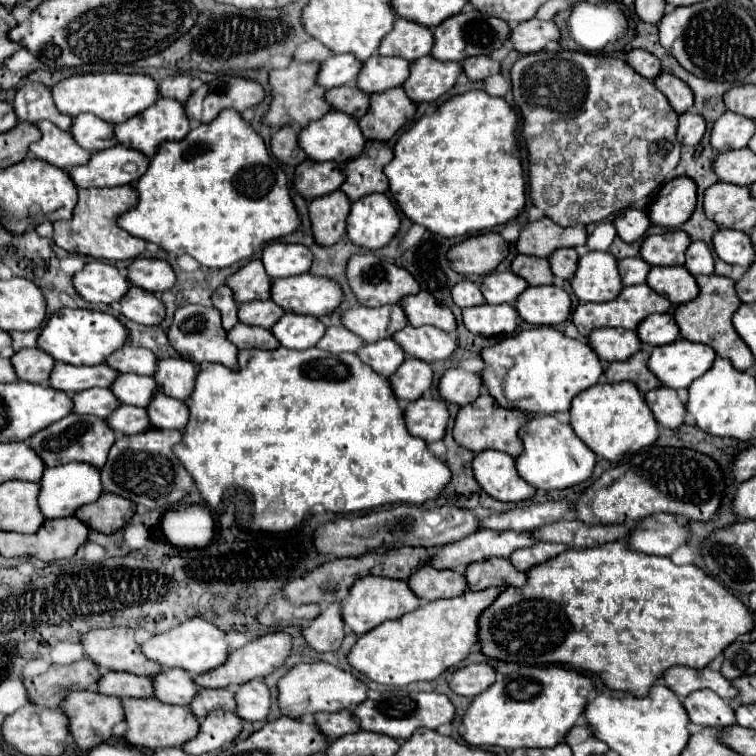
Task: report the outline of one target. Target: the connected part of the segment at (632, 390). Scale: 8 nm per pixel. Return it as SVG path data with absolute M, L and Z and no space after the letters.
M631 382L595 384L587 388L573 398L569 414L569 424L579 440L599 458L605 458L609 462L619 462L621 458L639 452L641 448L653 444L659 436L657 422L643 400L643 394Z

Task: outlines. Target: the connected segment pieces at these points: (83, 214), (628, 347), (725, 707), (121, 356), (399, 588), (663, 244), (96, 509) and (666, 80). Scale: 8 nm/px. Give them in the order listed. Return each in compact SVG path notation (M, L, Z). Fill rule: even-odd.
M131 184L117 186L117 188L79 190L79 202L73 210L73 220L53 224L53 242L71 254L83 254L83 256L93 256L93 258L103 258L103 260L137 258L137 256L129 256L129 254L143 254L147 242L127 234L115 222L117 216L123 210L131 208L135 202L137 202L137 194Z
M617 328L593 330L587 338L587 344L595 350L601 362L627 360L641 348L635 330L617 330Z
M697 690L683 700L683 706L691 718L691 722L701 726L717 726L727 728L735 724L735 712L729 702L713 694L711 690Z
M123 346L123 348L115 350L109 358L105 358L105 364L117 372L133 372L133 374L153 376L157 358L147 348Z
M365 576L353 584L349 598L343 602L343 620L355 634L365 634L385 620L397 620L403 614L417 610L421 604L421 598L409 590L409 584L405 580Z
M683 230L647 236L641 244L641 258L651 266L681 266L689 244L691 240Z
M103 492L97 502L85 504L81 506L81 510L75 512L75 516L81 518L81 522L85 522L91 530L103 534L113 534L121 530L131 520L133 514L135 514L133 502L109 492Z
M659 74L653 82L665 94L665 98L669 100L669 104L673 106L677 114L683 114L693 106L695 98L693 98L691 88L679 78L675 78L673 74Z

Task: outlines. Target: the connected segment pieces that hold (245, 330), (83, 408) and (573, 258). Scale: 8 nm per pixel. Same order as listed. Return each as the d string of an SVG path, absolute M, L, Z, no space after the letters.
M237 324L233 330L227 332L227 338L237 346L237 348L265 348L273 350L279 346L271 330L259 328L259 326L247 326L247 324Z
M89 388L75 392L71 396L75 414L91 414L97 418L107 418L117 408L117 398L109 388Z
M559 248L555 250L547 260L551 264L551 272L561 278L561 280L569 280L575 270L577 270L577 252L573 248Z

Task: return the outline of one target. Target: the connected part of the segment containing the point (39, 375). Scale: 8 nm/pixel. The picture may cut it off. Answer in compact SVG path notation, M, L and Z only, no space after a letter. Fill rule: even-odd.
M27 348L13 354L11 364L17 372L17 378L31 384L45 384L55 360L39 348Z

